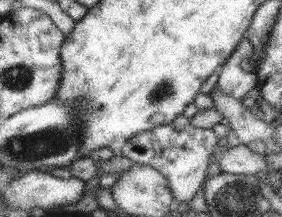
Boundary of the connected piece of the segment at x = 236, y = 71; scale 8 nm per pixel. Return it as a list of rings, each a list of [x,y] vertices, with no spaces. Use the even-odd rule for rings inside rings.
[[[243,36],[232,55],[219,67],[218,80],[213,90],[231,96],[233,100],[241,100],[256,90],[256,77],[239,67],[239,62],[252,55],[252,44],[247,36]]]

